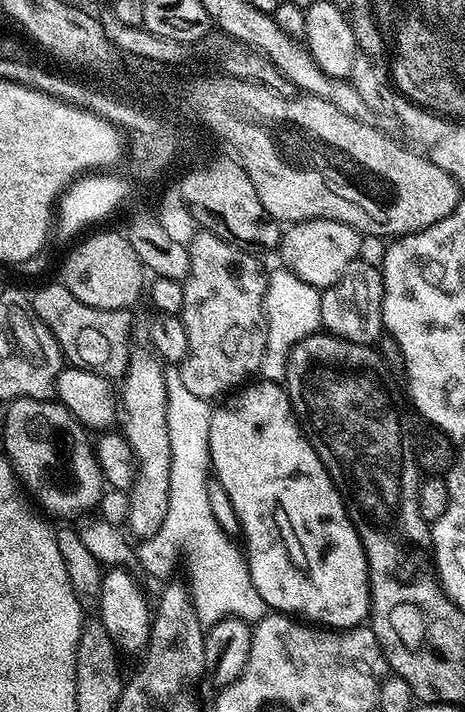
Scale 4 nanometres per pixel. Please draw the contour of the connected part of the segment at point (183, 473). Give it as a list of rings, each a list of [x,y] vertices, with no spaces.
[[[168,366],[164,369],[166,378],[166,424],[170,429],[170,506],[166,510],[166,519],[153,536],[141,539],[138,544],[138,564],[144,567],[152,576],[168,576],[172,572],[172,563],[176,556],[184,552],[184,564],[188,567],[187,579],[190,581],[192,601],[196,607],[196,613],[201,624],[211,626],[229,616],[236,616],[240,620],[255,622],[266,615],[266,605],[262,594],[254,586],[250,578],[248,562],[243,551],[236,549],[236,543],[228,537],[214,522],[214,514],[210,510],[210,498],[208,497],[208,482],[212,472],[212,455],[210,454],[210,418],[214,408],[209,401],[198,398],[182,382],[182,374],[179,367]]]

